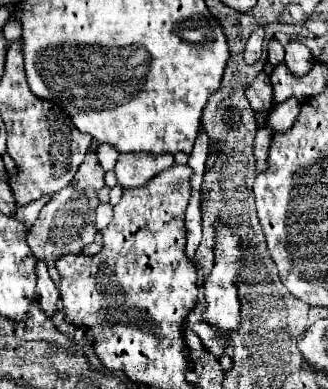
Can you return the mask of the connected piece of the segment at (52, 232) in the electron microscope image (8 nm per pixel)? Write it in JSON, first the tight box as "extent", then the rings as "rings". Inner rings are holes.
{"extent":[29,146,105,286],"rings":[[[91,146],[85,154],[83,164],[75,172],[75,178],[67,188],[55,194],[39,212],[39,218],[31,226],[29,234],[29,248],[33,250],[35,258],[43,260],[49,266],[49,274],[53,282],[59,286],[59,272],[55,270],[57,258],[65,254],[81,254],[81,250],[95,240],[95,210],[99,206],[99,190],[105,186],[105,170],[97,160],[97,146]]]}

